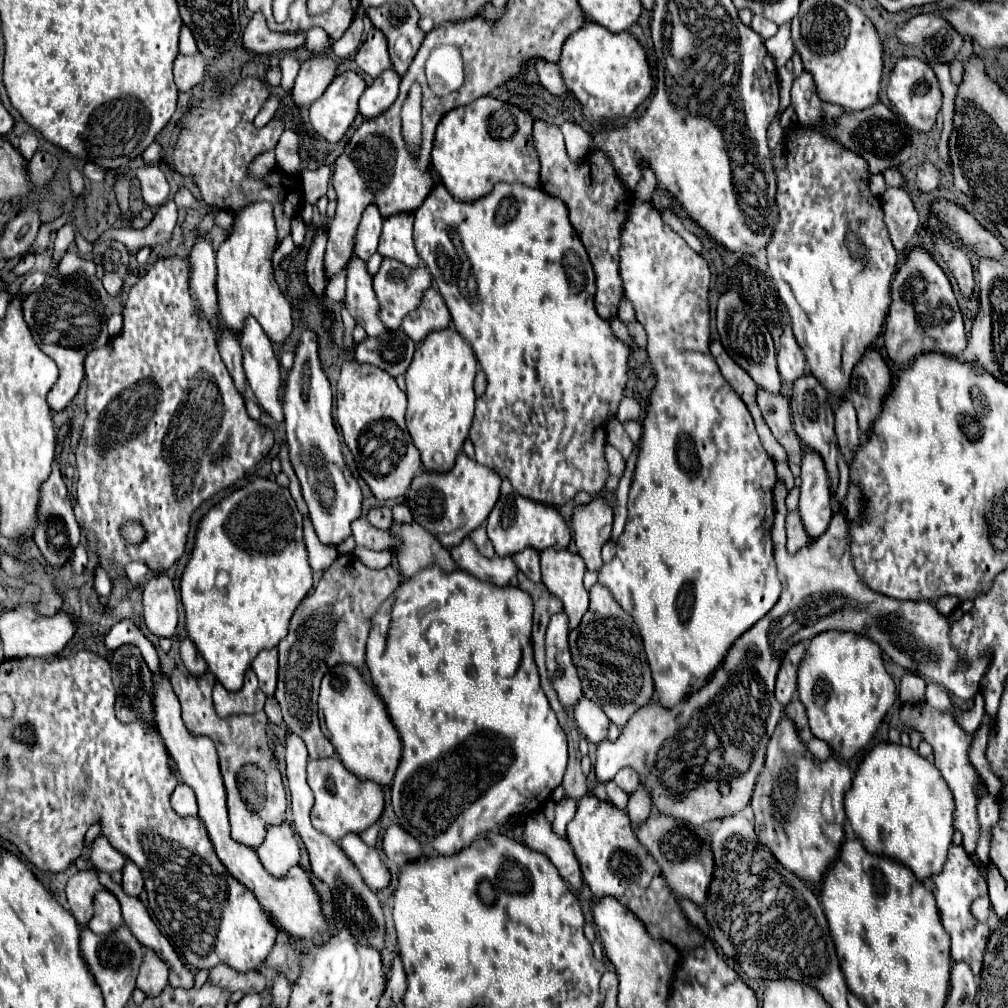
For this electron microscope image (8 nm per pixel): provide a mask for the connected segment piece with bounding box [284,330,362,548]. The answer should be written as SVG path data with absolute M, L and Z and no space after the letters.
M304 330L296 346L294 368L288 372L284 388L286 436L292 468L300 480L302 496L310 510L312 526L322 544L338 548L350 534L352 522L362 510L362 492L356 478L344 464L340 436L332 420L332 388L318 360L318 342L314 332Z

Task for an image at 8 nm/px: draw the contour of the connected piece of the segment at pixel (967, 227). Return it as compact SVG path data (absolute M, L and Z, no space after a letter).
M940 200L932 206L932 212L938 214L938 218L960 236L964 244L978 254L978 258L988 256L988 258L1000 260L1004 256L1004 248L1000 240L992 232L988 232L984 226L980 226L976 218L968 214L964 208L950 204L946 200Z

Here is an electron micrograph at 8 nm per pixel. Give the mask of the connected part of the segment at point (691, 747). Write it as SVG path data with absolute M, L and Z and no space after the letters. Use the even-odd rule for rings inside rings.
M784 482L774 490L774 508L776 508L776 520L772 526L772 540L774 540L774 560L778 570L778 580L782 584L780 598L772 612L758 620L750 630L746 630L730 648L724 662L718 666L718 670L712 674L712 678L706 682L706 686L694 694L690 694L684 702L680 702L676 708L666 710L658 702L648 704L648 708L642 708L628 720L628 724L622 728L616 742L604 740L598 744L596 752L596 764L594 774L598 782L610 782L614 776L624 768L630 766L638 772L638 776L648 784L648 790L652 792L654 806L664 812L672 814L676 818L688 820L690 824L708 824L712 820L718 820L722 816L730 816L732 812L740 812L752 796L752 788L756 782L756 776L764 764L766 746L768 740L776 728L776 724L782 718L782 704L774 698L774 684L778 674L778 658L784 658L784 652L798 642L810 640L826 630L854 630L864 636L868 636L872 642L876 642L884 654L888 654L898 666L918 672L928 680L938 682L946 690L950 690L954 696L962 700L970 700L978 694L980 678L984 676L990 658L982 656L976 662L966 662L950 644L950 620L936 610L926 600L896 600L890 596L884 596L880 592L874 592L868 588L868 584L858 576L854 570L852 558L850 558L850 534L846 520L838 510L834 510L832 522L828 530L816 538L814 544L790 554L786 550L786 498L788 490ZM720 782L730 782L730 790L726 794L718 792Z

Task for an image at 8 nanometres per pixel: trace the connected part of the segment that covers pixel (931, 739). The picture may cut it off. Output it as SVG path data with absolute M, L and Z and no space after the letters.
M926 702L902 704L900 720L910 730L916 730L916 732L924 734L922 738L932 746L932 750L934 750L934 766L938 768L940 776L944 778L944 782L950 786L950 790L954 794L954 802L956 802L954 828L958 828L962 832L962 836L964 836L962 844L964 844L966 852L974 854L976 840L978 840L978 808L976 808L978 800L976 800L976 792L974 792L976 780L978 780L978 772L968 762L968 748L970 748L970 742L972 742L972 734L964 732L962 726L950 714L942 714L936 708L928 706Z

